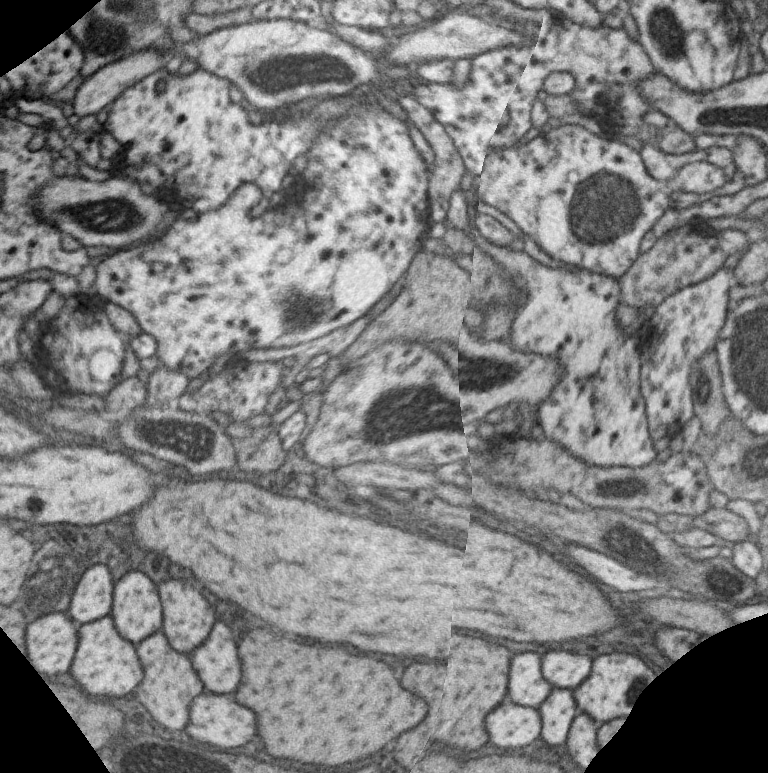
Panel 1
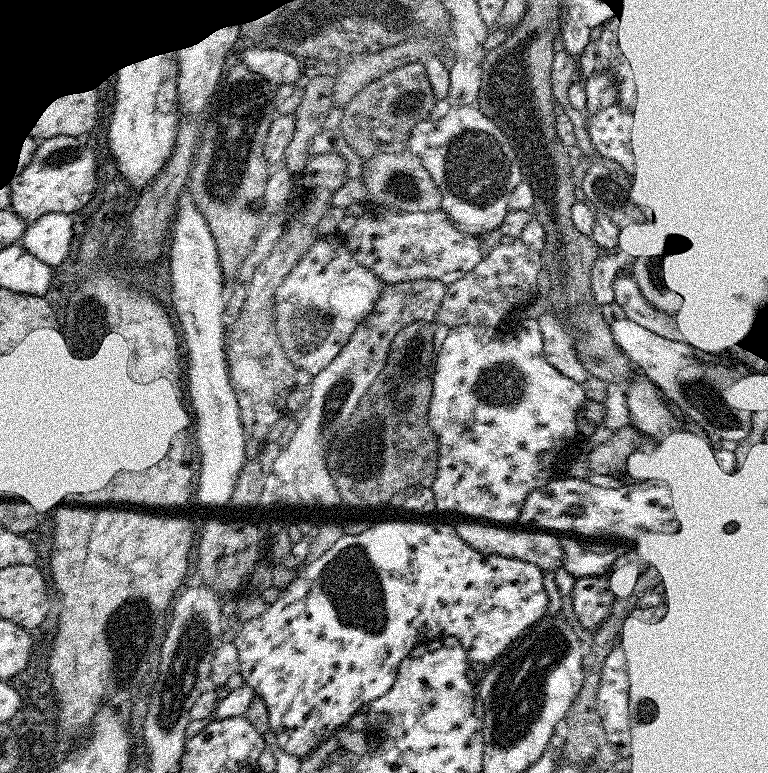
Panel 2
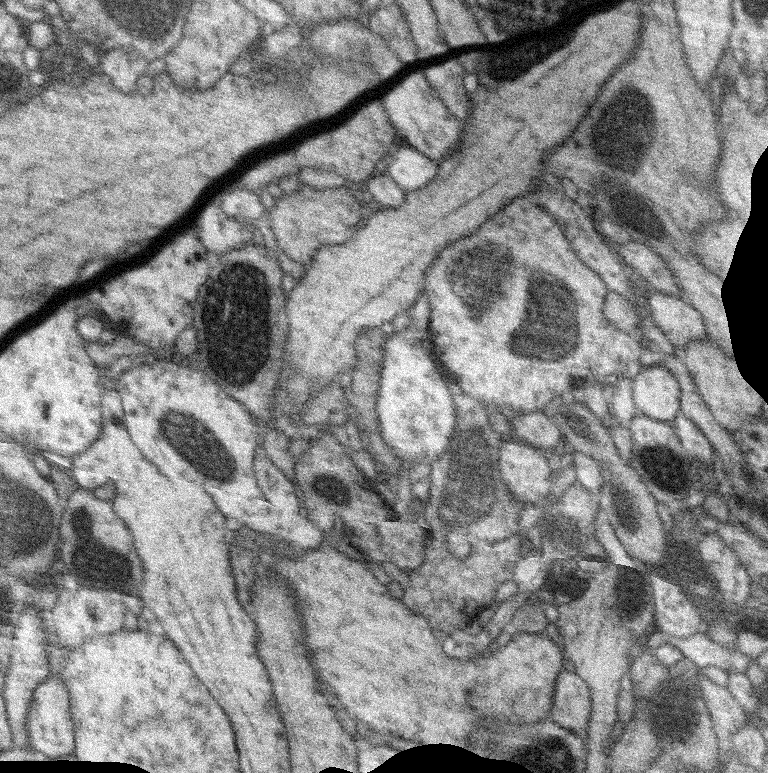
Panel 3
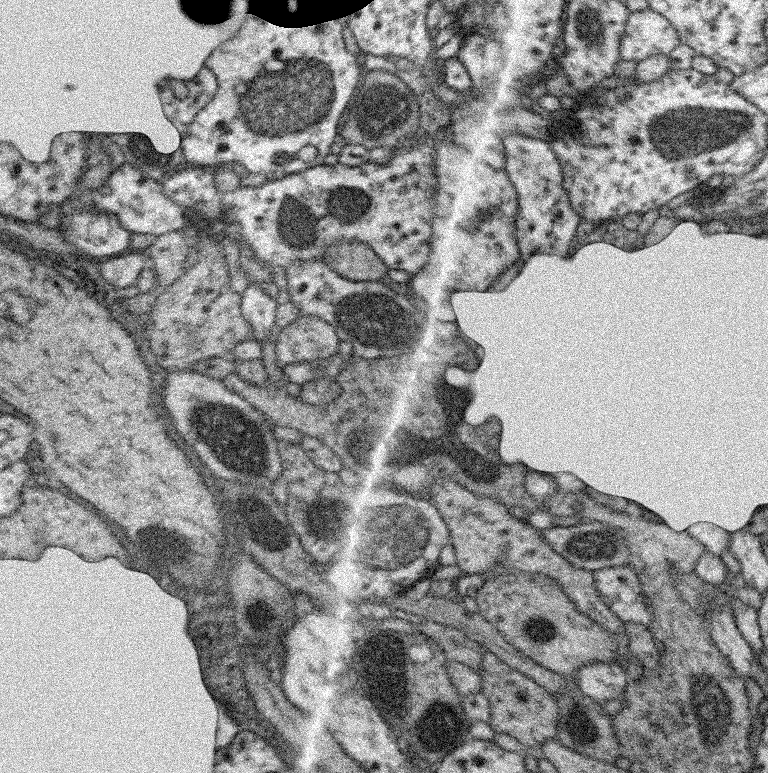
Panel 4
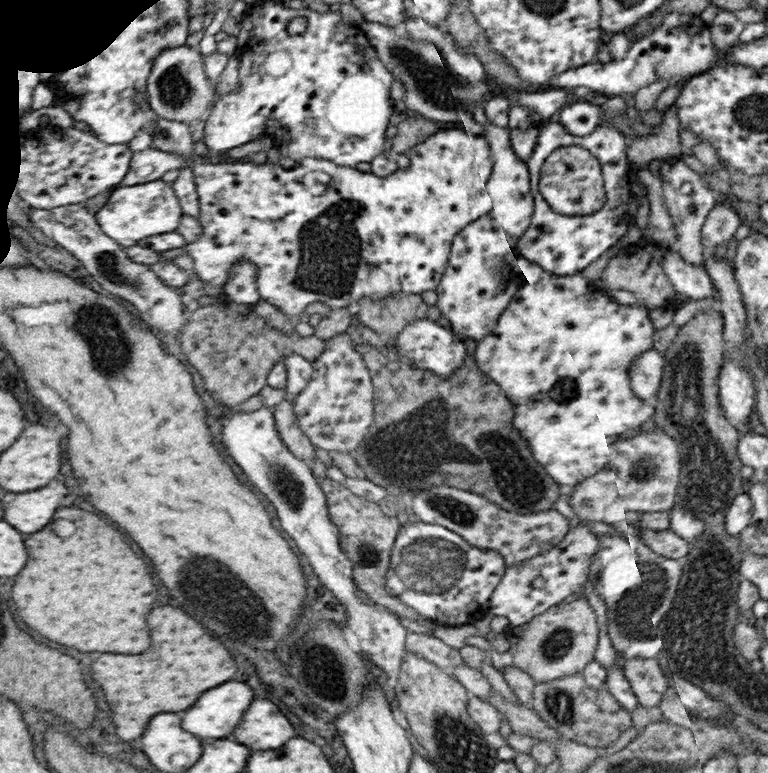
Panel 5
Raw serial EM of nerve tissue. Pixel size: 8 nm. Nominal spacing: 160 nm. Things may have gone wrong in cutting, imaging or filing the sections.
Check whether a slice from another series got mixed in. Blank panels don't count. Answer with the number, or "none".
3

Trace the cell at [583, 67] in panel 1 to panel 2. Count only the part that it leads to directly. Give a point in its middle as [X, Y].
[647, 512]

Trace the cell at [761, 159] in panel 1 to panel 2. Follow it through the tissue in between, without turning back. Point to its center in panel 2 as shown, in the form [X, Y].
[634, 305]

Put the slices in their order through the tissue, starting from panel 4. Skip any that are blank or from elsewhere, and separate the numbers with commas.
4, 5, 2, 1

